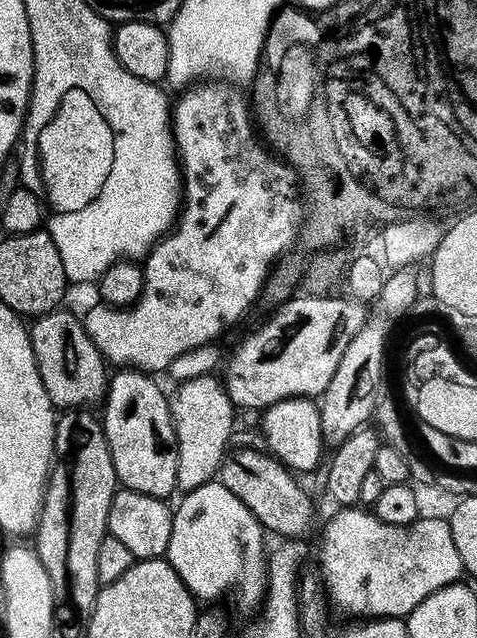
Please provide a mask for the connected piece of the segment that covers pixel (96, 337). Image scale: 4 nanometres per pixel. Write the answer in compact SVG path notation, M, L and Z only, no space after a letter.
M202 80L197 84L191 85L189 88L183 89L181 91L182 99L179 102L175 101L172 106L172 129L174 132L174 144L178 152L178 160L182 168L182 176L184 179L184 185L182 188L182 205L178 211L177 219L170 231L169 234L163 236L159 242L151 249L150 253L146 255L144 259L144 288L142 289L142 294L135 301L133 306L129 308L119 308L116 306L107 306L105 304L97 304L98 306L94 306L91 308L87 314L84 314L84 325L86 327L86 331L88 332L88 336L92 341L96 344L96 348L101 352L102 357L106 359L107 363L111 367L114 368L133 368L138 371L145 372L155 372L154 370L166 370L170 365L173 364L174 361L177 360L181 354L186 354L189 350L198 350L201 346L206 346L209 344L213 338L218 338L222 333L225 332L226 329L229 328L233 322L238 322L242 317L246 314L246 309L253 307L258 300L258 294L261 292L262 285L265 284L265 280L267 276L270 274L270 269L275 265L276 261L281 257L286 250L291 249L295 245L296 238L294 238L294 233L297 235L299 233L300 227L295 223L295 217L298 214L298 207L300 203L300 197L294 194L294 178L296 182L296 174L291 167L287 166L285 162L282 161L281 158L275 156L267 147L264 145L261 137L256 133L256 127L250 117L250 104L245 93L242 94L237 85L229 84L220 80Z

